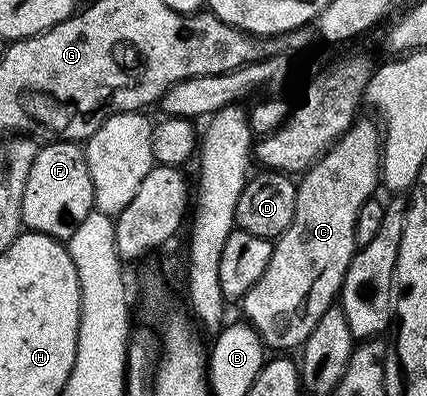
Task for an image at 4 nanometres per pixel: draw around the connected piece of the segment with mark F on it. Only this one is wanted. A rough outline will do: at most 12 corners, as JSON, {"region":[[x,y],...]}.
{"region":[[40,146],[22,226],[65,241],[93,210],[86,150]]}

